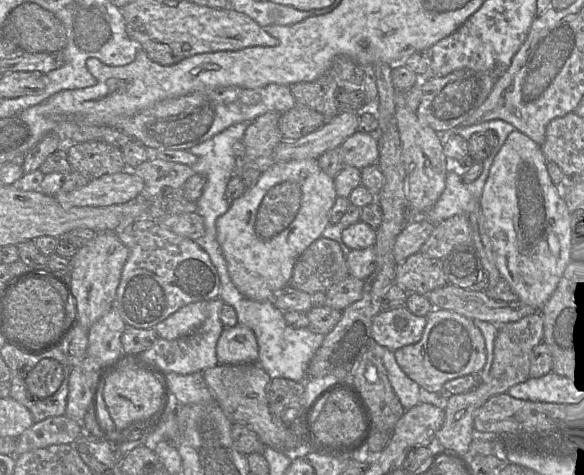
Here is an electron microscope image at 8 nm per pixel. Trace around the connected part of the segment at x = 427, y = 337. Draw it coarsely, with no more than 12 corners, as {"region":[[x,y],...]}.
{"region":[[434,308],[420,341],[394,352],[428,393],[479,375],[485,340],[473,320]]}

